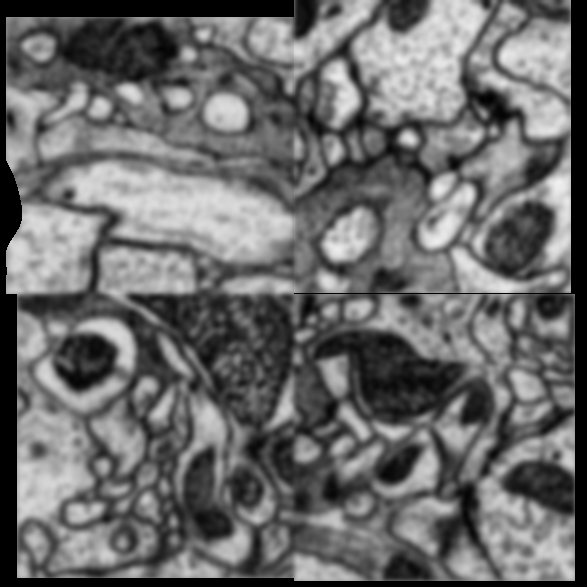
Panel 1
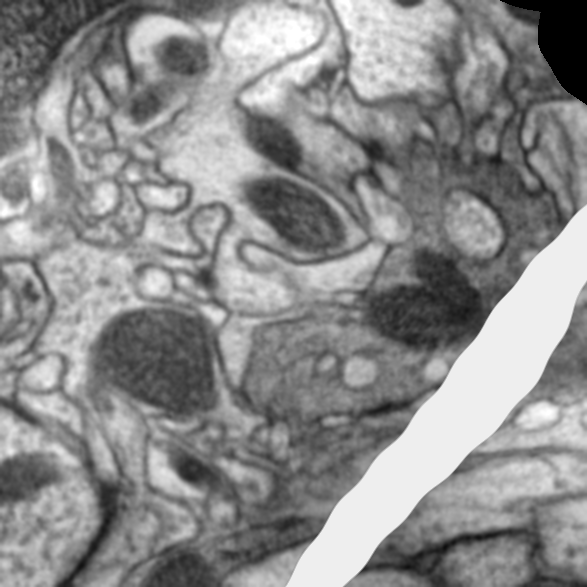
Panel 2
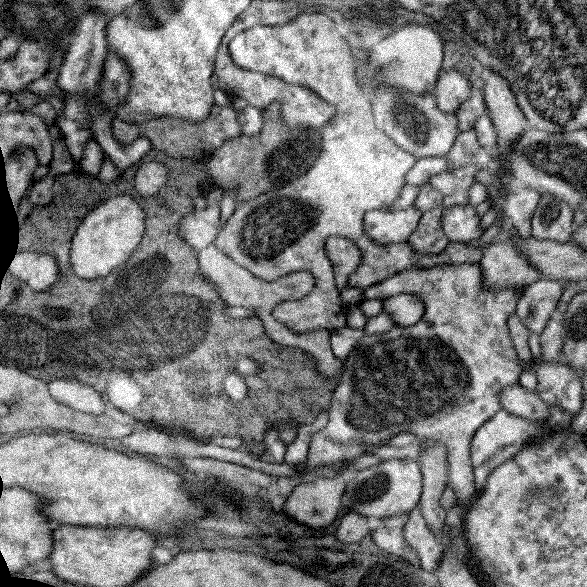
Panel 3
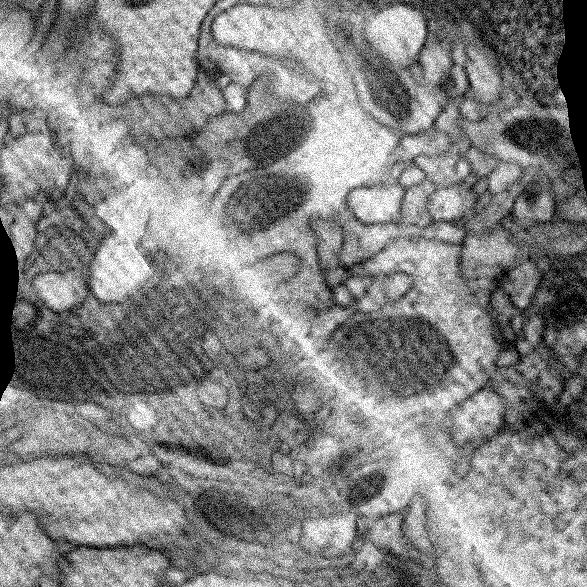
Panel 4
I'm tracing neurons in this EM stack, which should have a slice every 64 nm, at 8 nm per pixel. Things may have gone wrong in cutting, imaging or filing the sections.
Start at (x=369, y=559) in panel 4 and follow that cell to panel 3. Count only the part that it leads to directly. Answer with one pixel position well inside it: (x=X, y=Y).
(x=354, y=528)

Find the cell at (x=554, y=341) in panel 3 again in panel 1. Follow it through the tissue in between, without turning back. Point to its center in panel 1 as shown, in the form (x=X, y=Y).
(x=518, y=311)

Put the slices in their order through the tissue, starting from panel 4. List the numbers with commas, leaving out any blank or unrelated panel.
4, 3, 2, 1

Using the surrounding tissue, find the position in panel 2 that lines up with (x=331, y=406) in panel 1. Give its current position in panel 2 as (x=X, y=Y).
(x=243, y=396)

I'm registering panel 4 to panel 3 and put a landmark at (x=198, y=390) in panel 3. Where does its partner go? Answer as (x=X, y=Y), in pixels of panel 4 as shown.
(x=215, y=411)

